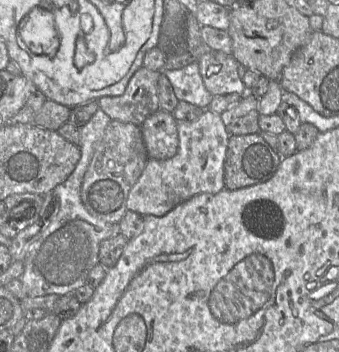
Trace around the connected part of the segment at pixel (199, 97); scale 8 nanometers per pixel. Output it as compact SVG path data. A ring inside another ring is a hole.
M192 62L177 70L163 69L179 101L185 101L207 109L213 95L206 89L199 72L198 62Z

